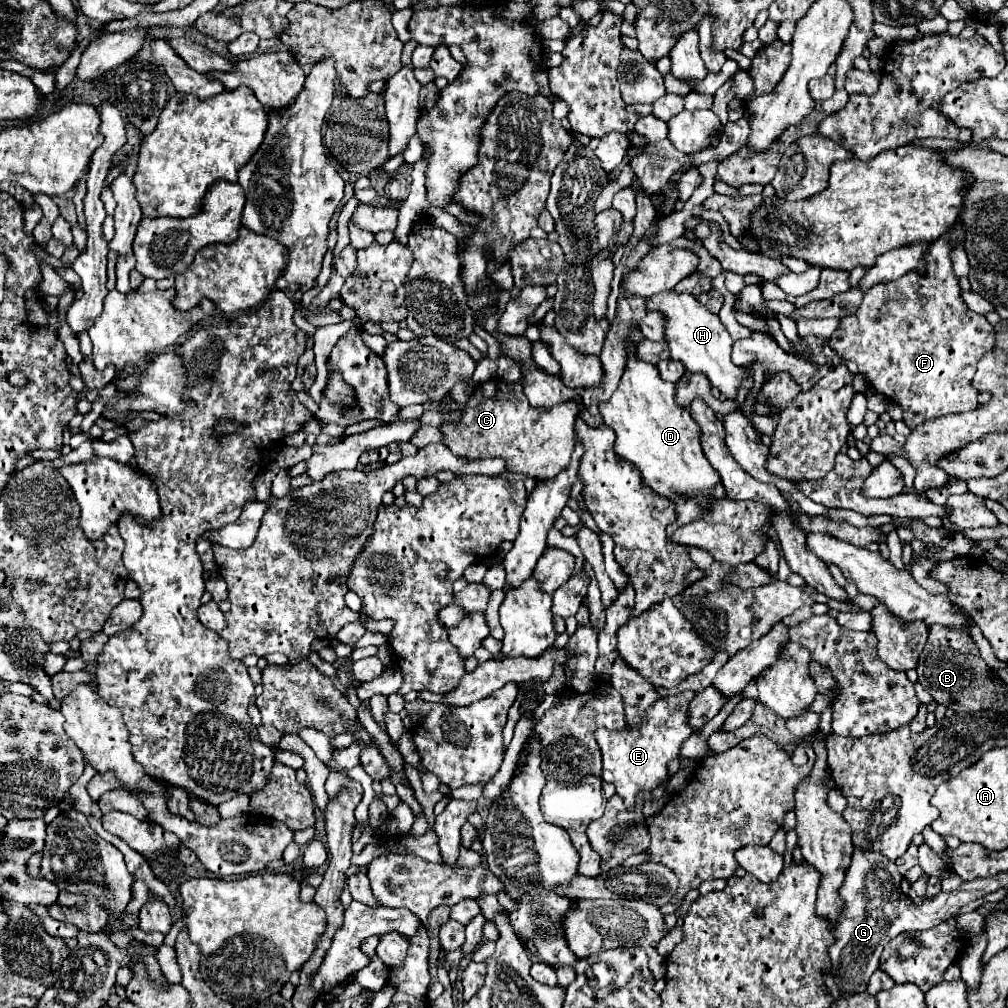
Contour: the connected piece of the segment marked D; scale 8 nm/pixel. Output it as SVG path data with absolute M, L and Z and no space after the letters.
M626 341L626 355L626 369L622 373L618 389L608 401L598 403L600 415L604 423L616 433L614 453L618 453L618 459L634 465L650 489L676 503L678 521L668 527L672 535L676 527L690 523L702 515L702 509L694 501L682 501L678 495L698 495L700 489L710 491L716 483L720 483L720 477L702 451L700 429L692 419L690 409L682 409L682 405L674 401L674 383L662 381L656 365L640 361L636 357L634 343Z

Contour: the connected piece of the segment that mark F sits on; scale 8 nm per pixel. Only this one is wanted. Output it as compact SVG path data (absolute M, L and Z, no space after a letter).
M962 219L956 221L956 225L938 237L934 243L926 249L926 271L908 271L904 277L886 283L886 285L874 285L868 289L862 297L862 305L858 307L858 313L840 319L838 329L828 339L828 347L836 351L842 359L850 359L858 365L858 373L862 373L868 379L868 385L884 395L886 399L898 403L904 411L904 423L914 429L918 423L950 415L950 413L962 413L978 407L978 391L972 387L972 377L976 373L978 359L994 349L994 329L986 321L984 315L978 315L970 309L966 309L962 297L960 297L960 285L958 277L952 271L950 253L958 245L964 245L964 225Z

